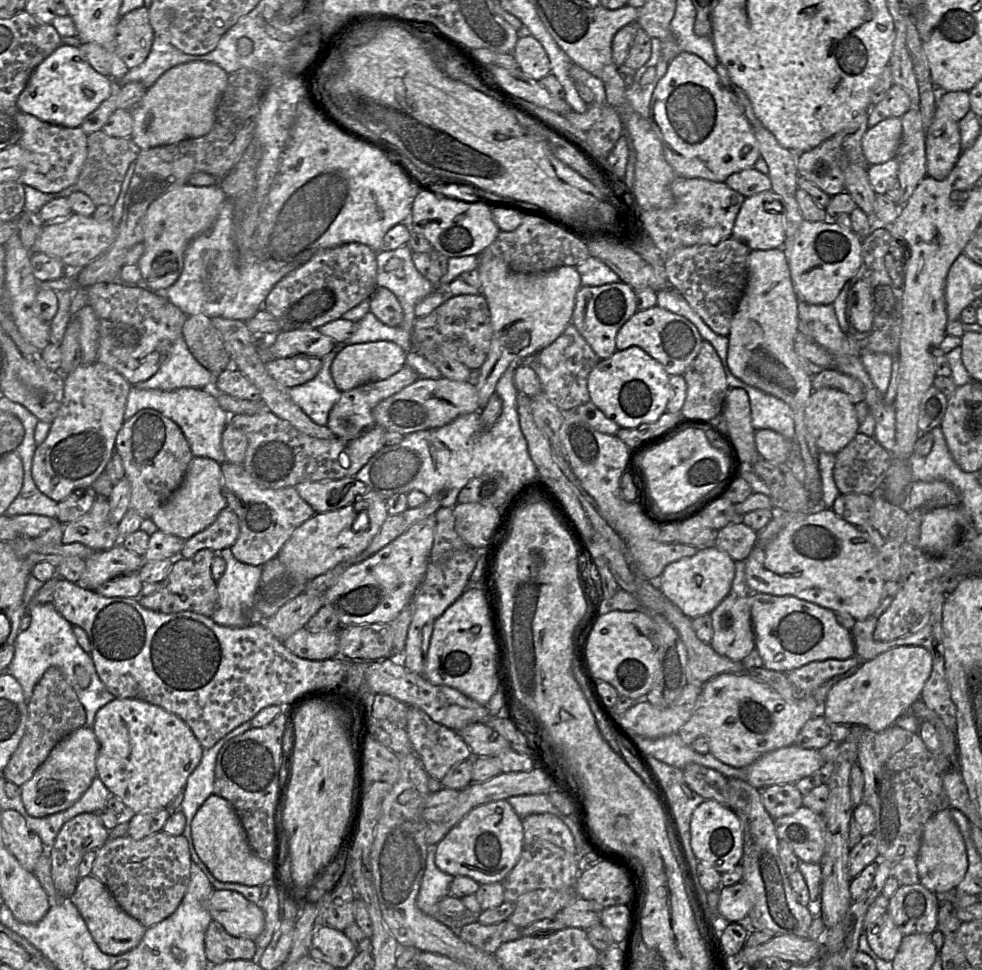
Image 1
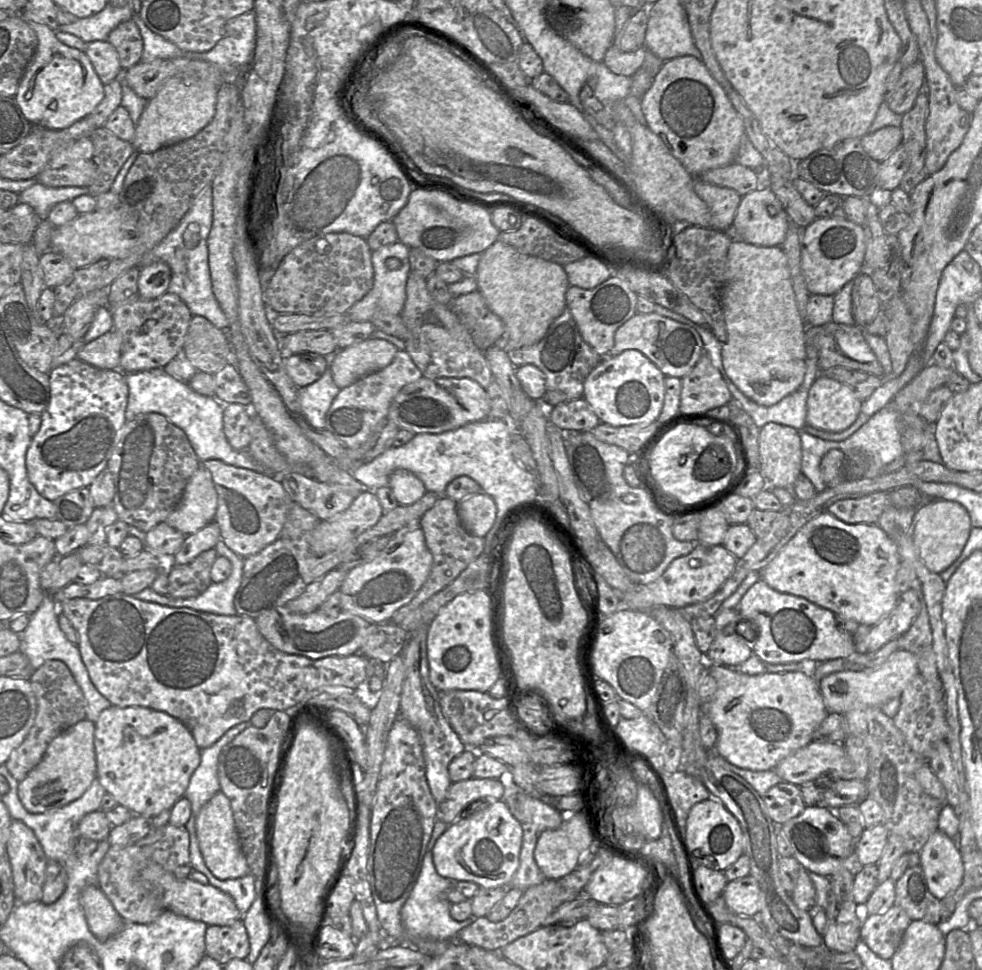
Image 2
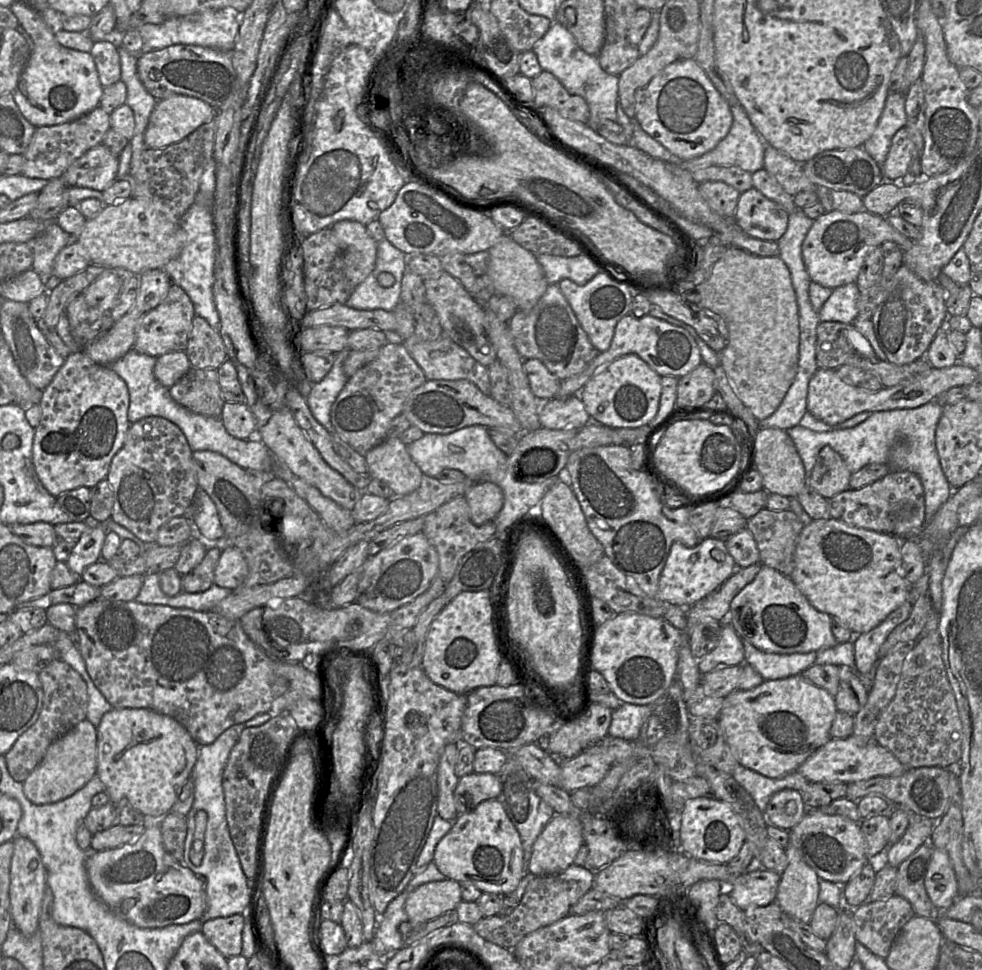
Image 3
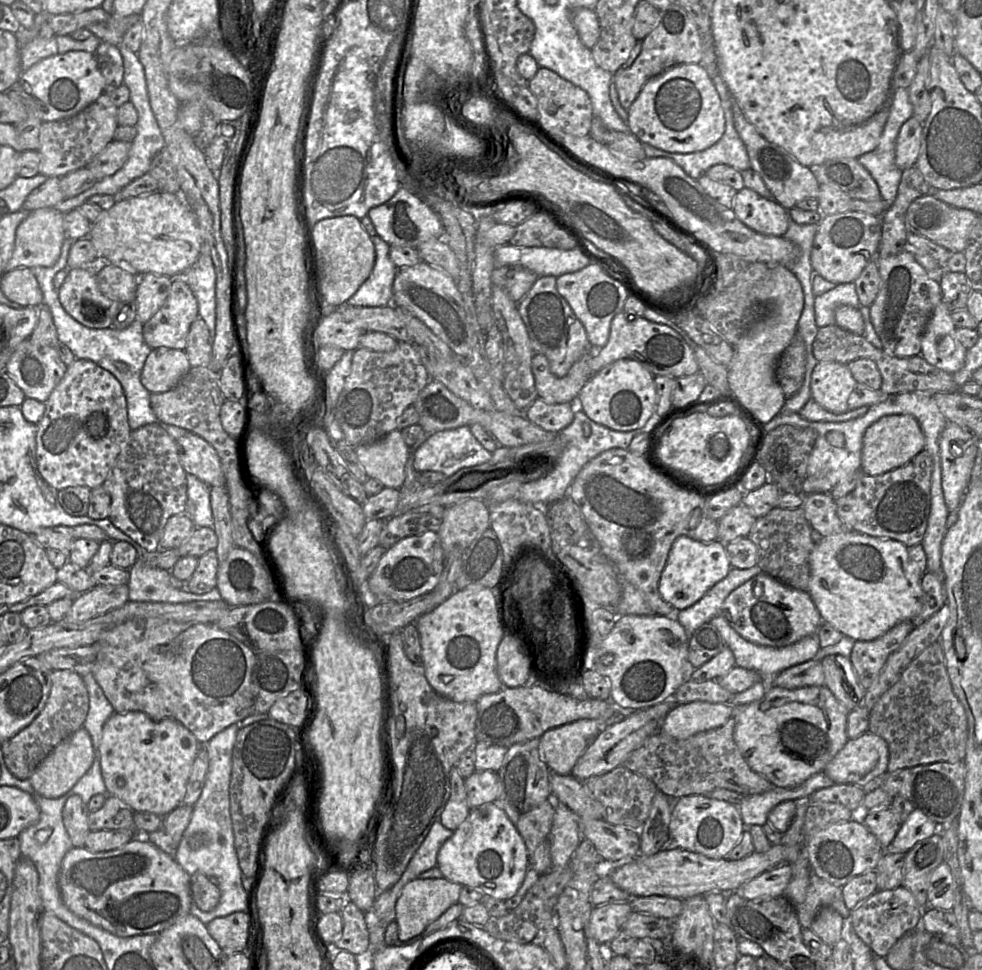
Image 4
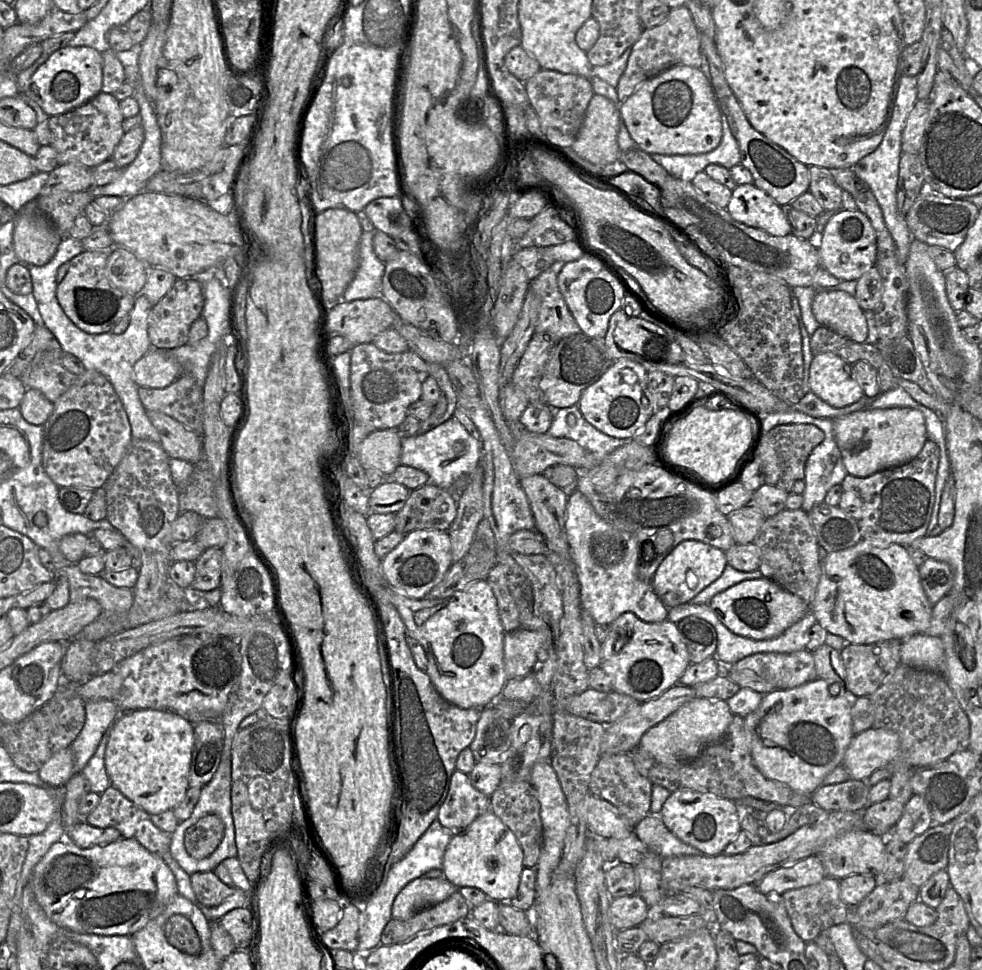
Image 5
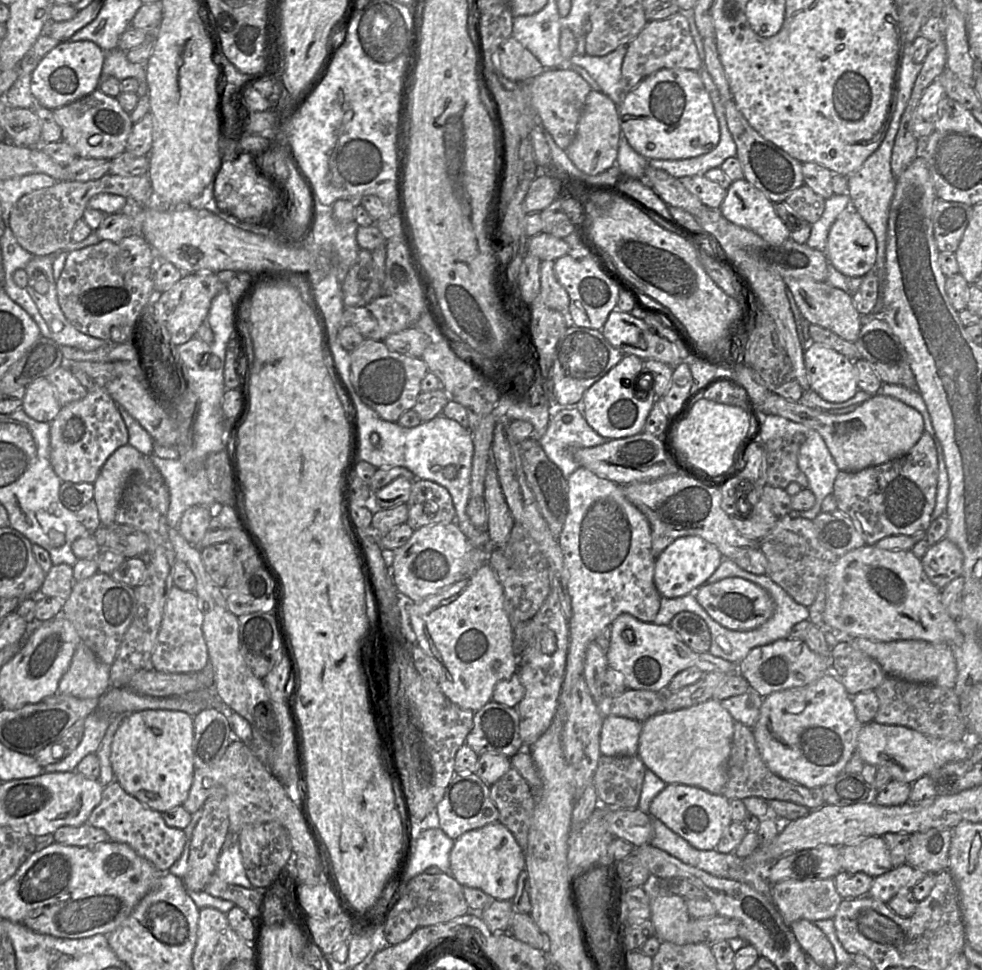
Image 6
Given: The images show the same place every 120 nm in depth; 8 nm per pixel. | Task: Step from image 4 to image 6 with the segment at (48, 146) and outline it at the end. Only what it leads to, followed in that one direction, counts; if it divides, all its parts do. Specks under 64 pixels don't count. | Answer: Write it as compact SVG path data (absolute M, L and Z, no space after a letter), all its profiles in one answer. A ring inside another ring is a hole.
M99 88L87 96L53 110L54 119L62 130L62 140L69 144L78 158L111 160L126 149L134 123L116 97L104 94Z

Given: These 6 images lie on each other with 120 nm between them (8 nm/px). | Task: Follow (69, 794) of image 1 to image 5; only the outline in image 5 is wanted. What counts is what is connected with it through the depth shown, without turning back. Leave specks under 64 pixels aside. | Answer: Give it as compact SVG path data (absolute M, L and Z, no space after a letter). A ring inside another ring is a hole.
M71 747L55 753L41 767L38 774L47 787L64 786L76 774Z

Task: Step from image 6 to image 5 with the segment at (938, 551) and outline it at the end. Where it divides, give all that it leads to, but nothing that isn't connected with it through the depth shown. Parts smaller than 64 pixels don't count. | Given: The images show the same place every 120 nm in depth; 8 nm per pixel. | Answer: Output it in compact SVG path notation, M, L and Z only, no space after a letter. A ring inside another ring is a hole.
M927 558L919 567L919 575L926 597L932 606L948 595L954 584L954 574L950 565L934 558Z

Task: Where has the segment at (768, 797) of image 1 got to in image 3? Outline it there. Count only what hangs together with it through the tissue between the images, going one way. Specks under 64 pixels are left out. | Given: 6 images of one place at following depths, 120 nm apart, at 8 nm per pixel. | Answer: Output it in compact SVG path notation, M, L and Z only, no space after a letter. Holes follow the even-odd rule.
M783 789L774 793L765 810L768 825L789 831L807 812L801 792Z

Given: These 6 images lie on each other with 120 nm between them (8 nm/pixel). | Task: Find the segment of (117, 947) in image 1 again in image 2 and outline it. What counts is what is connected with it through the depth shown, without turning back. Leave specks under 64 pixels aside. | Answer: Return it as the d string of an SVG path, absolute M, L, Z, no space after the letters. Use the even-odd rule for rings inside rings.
M98 885L85 887L80 902L89 930L97 939L105 941L123 929L126 922Z

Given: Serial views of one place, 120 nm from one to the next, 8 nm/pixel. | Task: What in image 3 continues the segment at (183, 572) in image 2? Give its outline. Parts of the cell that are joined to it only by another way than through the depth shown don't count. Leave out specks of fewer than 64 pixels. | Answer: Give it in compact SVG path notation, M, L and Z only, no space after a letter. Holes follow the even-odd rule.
M210 547L201 563L188 574L182 576L182 590L184 592L200 593L212 586L221 552L217 547Z

